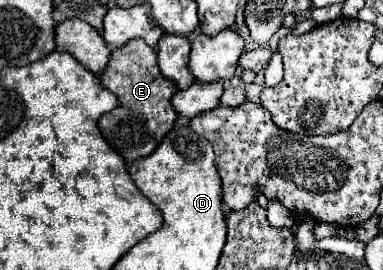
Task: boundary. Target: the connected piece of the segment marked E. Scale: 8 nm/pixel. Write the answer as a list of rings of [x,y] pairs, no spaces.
[[[133,39],[125,47],[111,53],[111,61],[105,73],[101,73],[101,83],[117,95],[121,101],[119,109],[103,115],[99,127],[107,143],[127,161],[133,163],[141,157],[151,155],[163,137],[173,129],[177,113],[171,105],[171,97],[177,87],[173,81],[165,79],[157,65],[157,51],[149,47],[143,39]]]

